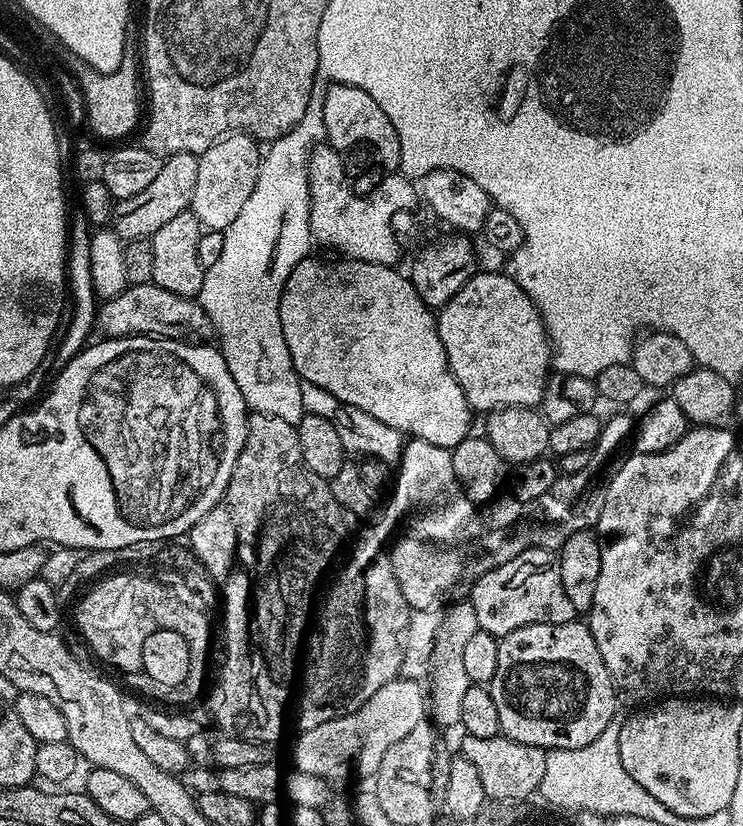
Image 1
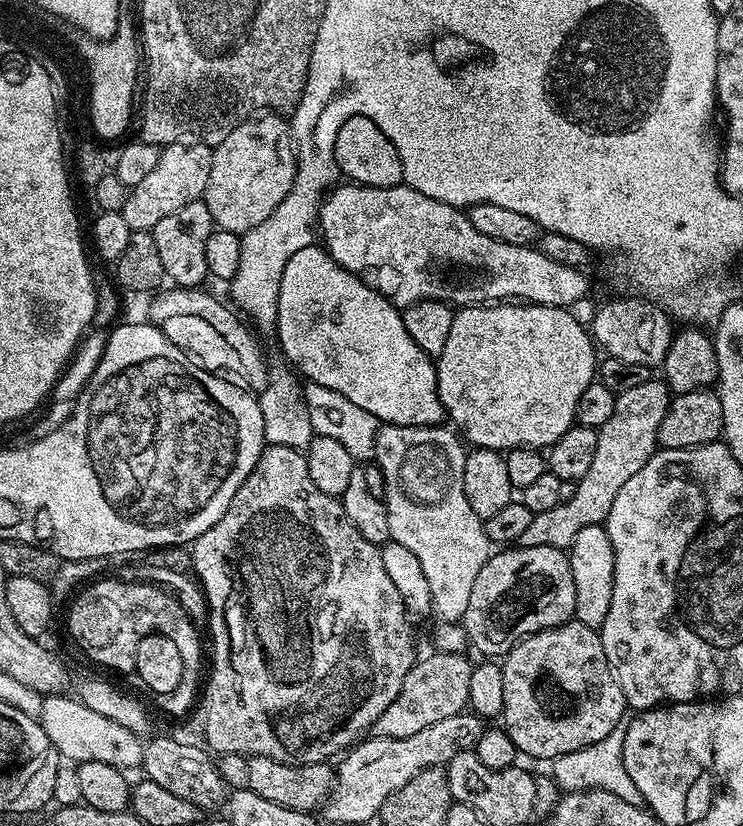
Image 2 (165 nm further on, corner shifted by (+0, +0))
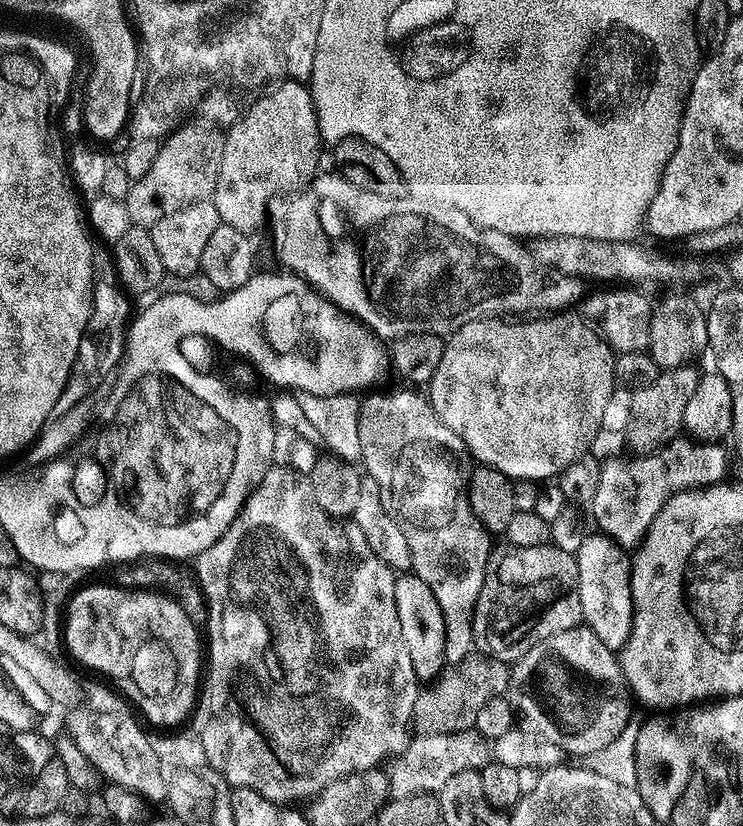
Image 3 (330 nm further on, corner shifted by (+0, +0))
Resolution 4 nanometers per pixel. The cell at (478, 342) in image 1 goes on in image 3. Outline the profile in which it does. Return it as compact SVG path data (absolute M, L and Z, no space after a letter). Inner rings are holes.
M544 314L539 318L528 318L525 324L507 324L504 318L485 318L466 322L451 336L447 337L442 350L442 362L438 362L438 370L434 370L434 378L426 385L426 395L428 401L432 403L434 414L462 438L462 442L468 448L468 455L473 461L479 462L483 467L502 470L513 482L518 480L534 480L537 482L548 482L559 477L570 462L582 458L589 451L588 448L596 440L596 435L602 432L602 413L606 407L606 402L610 399L612 391L618 387L616 383L616 356L612 347L607 344L596 331L591 323L577 318L572 314Z

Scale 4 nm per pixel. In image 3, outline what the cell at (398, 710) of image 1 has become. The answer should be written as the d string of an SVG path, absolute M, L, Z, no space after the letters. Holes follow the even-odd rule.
M473 654L445 671L435 681L433 692L421 691L416 697L414 728L420 734L454 734L475 729L476 719L486 702L503 697L508 691L510 668L493 656Z

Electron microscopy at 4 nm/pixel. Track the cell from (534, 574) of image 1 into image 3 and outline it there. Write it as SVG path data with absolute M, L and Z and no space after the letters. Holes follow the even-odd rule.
M500 542L488 556L482 590L474 610L475 647L485 656L515 662L538 642L581 623L576 557L552 543L546 546L514 546Z

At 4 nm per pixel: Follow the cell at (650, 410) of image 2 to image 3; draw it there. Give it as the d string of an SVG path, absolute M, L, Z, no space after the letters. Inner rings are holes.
M684 364L681 368L669 368L661 371L660 376L650 386L642 386L634 391L634 407L630 409L630 426L626 439L633 444L633 449L651 451L661 448L670 440L677 439L684 427L684 411L698 387L701 369L692 364ZM677 431L677 432L676 432Z

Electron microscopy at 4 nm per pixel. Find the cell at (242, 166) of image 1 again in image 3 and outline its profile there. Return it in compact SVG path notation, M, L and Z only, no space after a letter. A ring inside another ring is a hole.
M285 80L253 100L244 115L227 129L224 138L222 167L218 169L218 182L210 198L221 221L234 226L234 230L255 233L255 228L265 223L268 203L273 198L295 194L307 188L316 179L321 171L320 144L322 145L322 133L318 130L316 107L307 83Z

